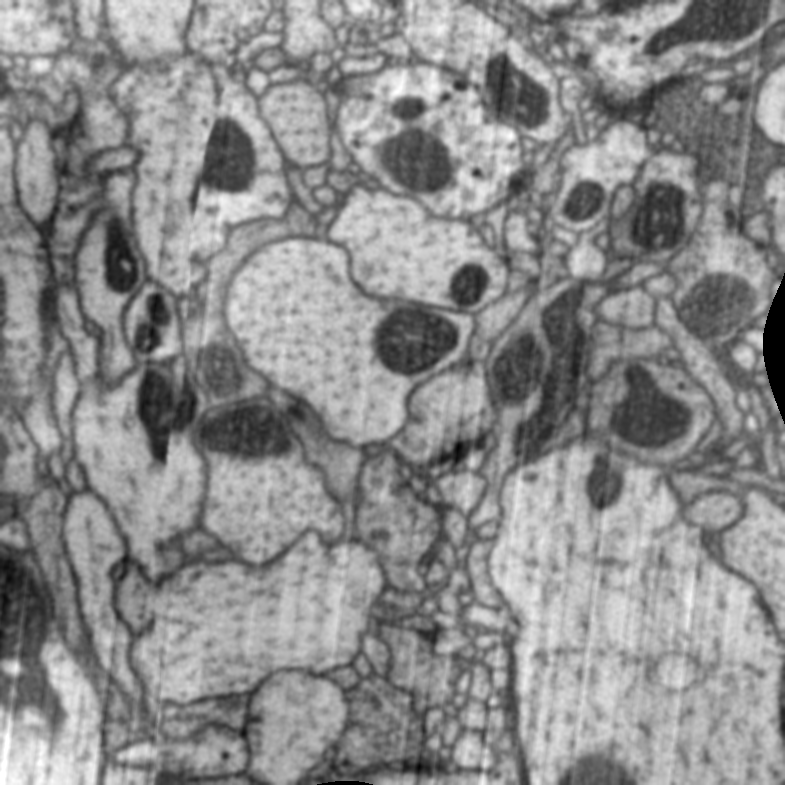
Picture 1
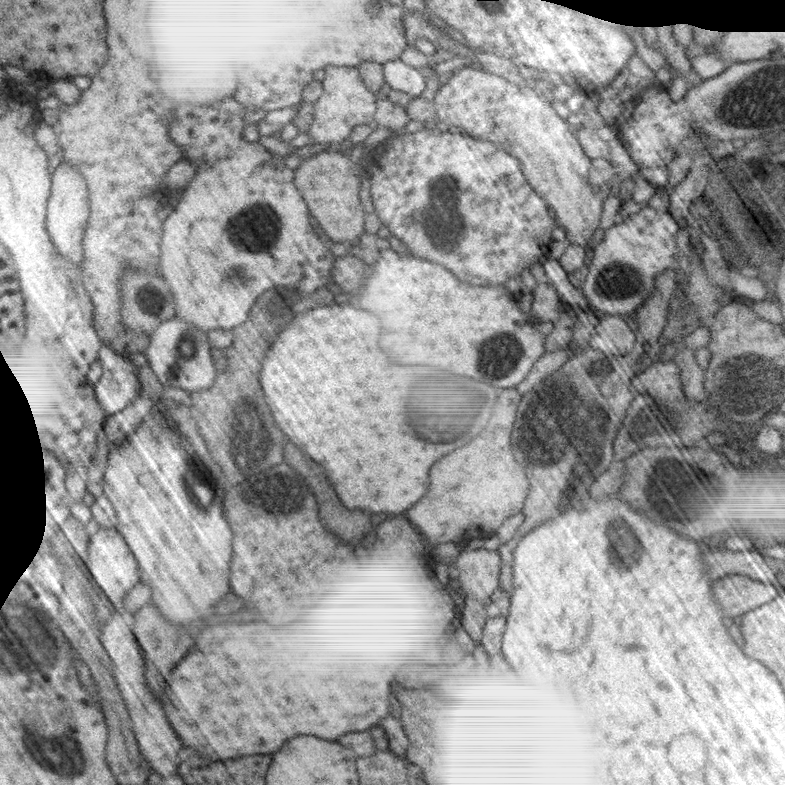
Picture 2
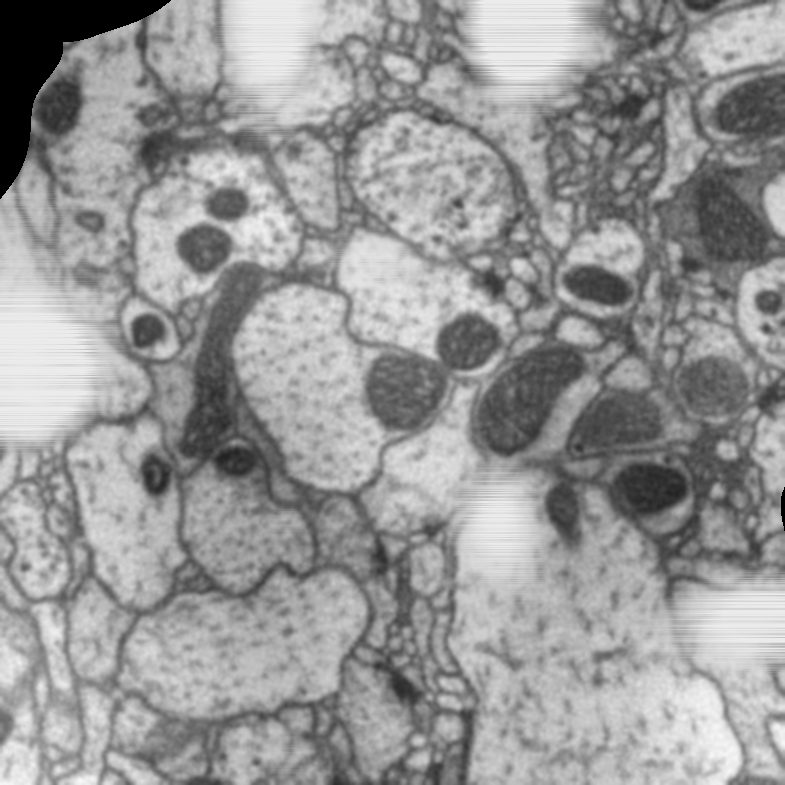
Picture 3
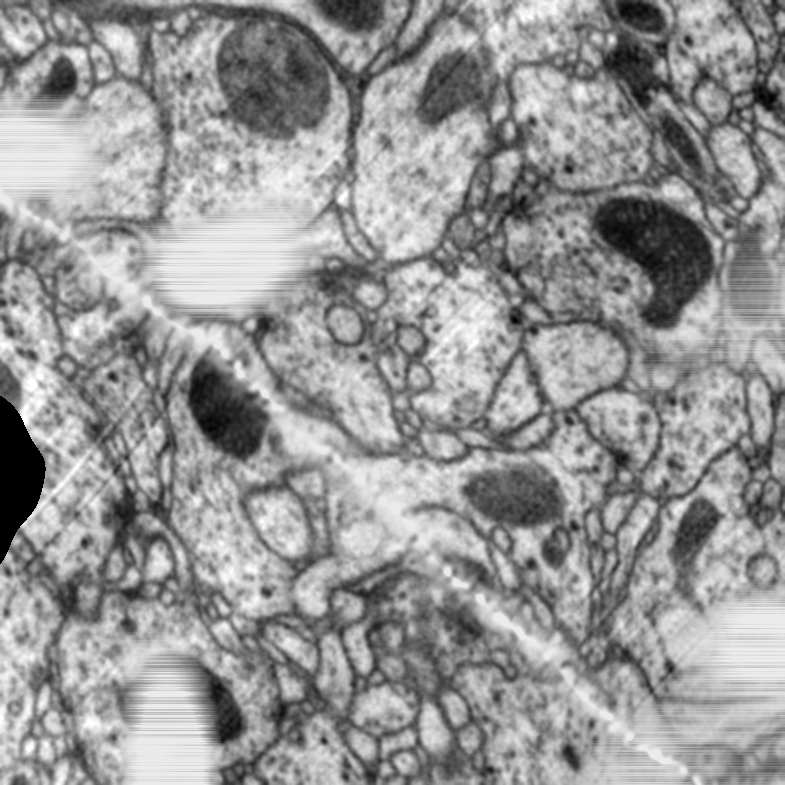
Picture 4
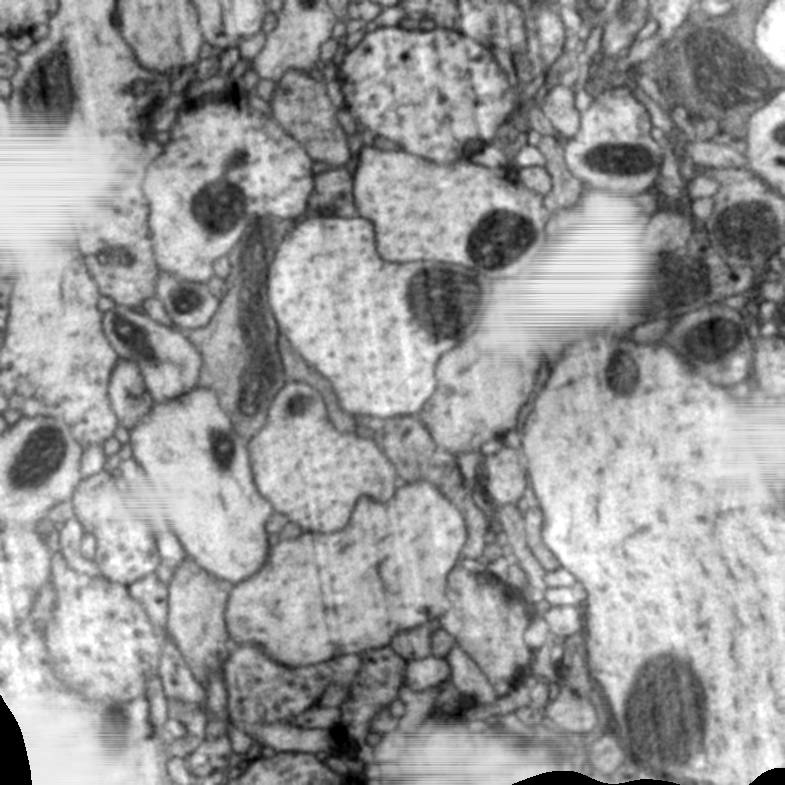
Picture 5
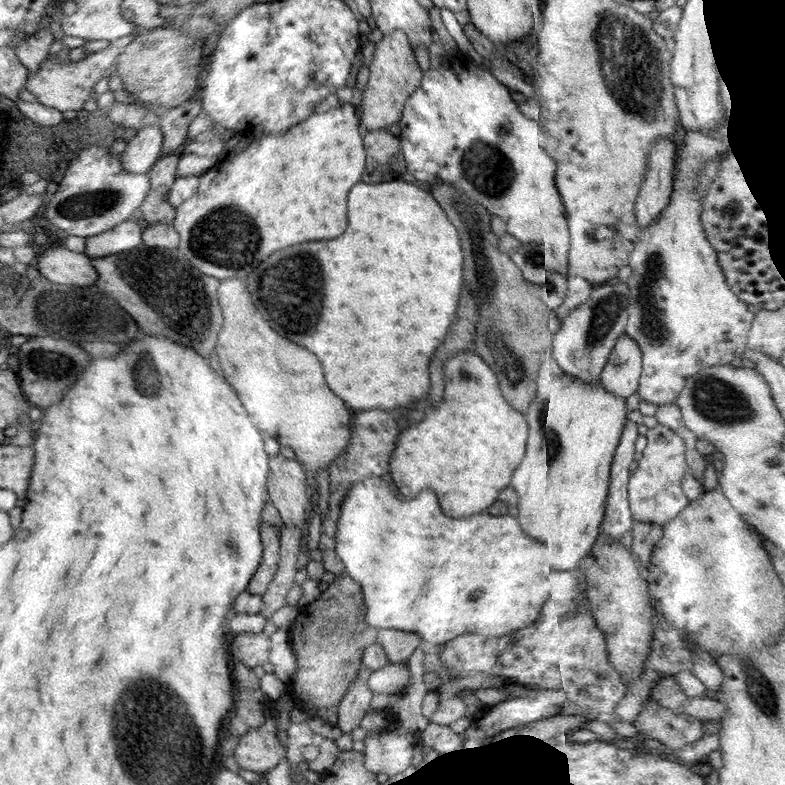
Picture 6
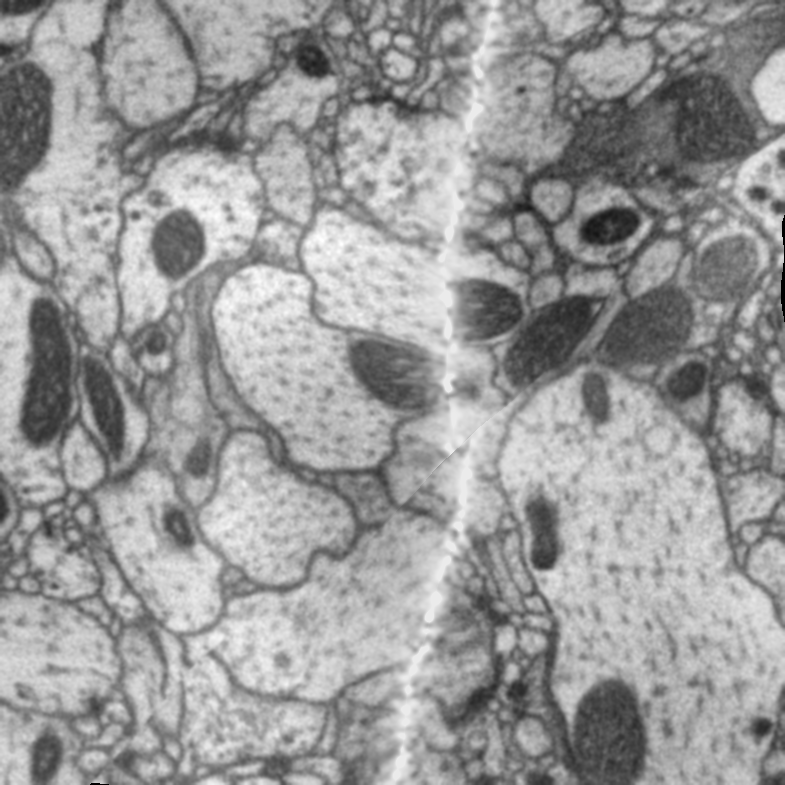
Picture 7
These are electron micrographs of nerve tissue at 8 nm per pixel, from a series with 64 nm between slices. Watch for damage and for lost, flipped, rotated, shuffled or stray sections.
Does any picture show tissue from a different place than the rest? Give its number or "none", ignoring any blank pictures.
4

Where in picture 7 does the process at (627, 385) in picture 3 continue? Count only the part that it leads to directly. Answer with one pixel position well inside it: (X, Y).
(652, 268)

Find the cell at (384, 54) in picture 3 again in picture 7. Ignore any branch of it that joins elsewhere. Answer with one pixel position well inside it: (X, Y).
(396, 66)

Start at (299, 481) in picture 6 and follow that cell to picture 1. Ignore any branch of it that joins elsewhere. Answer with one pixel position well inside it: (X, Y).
(463, 490)

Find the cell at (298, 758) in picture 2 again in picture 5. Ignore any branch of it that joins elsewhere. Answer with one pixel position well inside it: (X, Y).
(383, 675)

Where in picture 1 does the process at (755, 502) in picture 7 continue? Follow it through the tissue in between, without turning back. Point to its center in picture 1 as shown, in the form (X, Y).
(713, 512)

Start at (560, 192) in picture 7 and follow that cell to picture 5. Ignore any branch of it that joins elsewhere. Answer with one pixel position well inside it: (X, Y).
(558, 104)

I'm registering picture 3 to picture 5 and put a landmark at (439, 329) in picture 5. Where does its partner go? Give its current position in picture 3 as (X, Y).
(392, 416)

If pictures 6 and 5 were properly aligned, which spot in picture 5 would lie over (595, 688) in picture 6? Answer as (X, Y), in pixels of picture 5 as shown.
(250, 708)

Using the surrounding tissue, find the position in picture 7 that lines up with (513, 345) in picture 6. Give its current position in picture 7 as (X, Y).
(192, 433)

